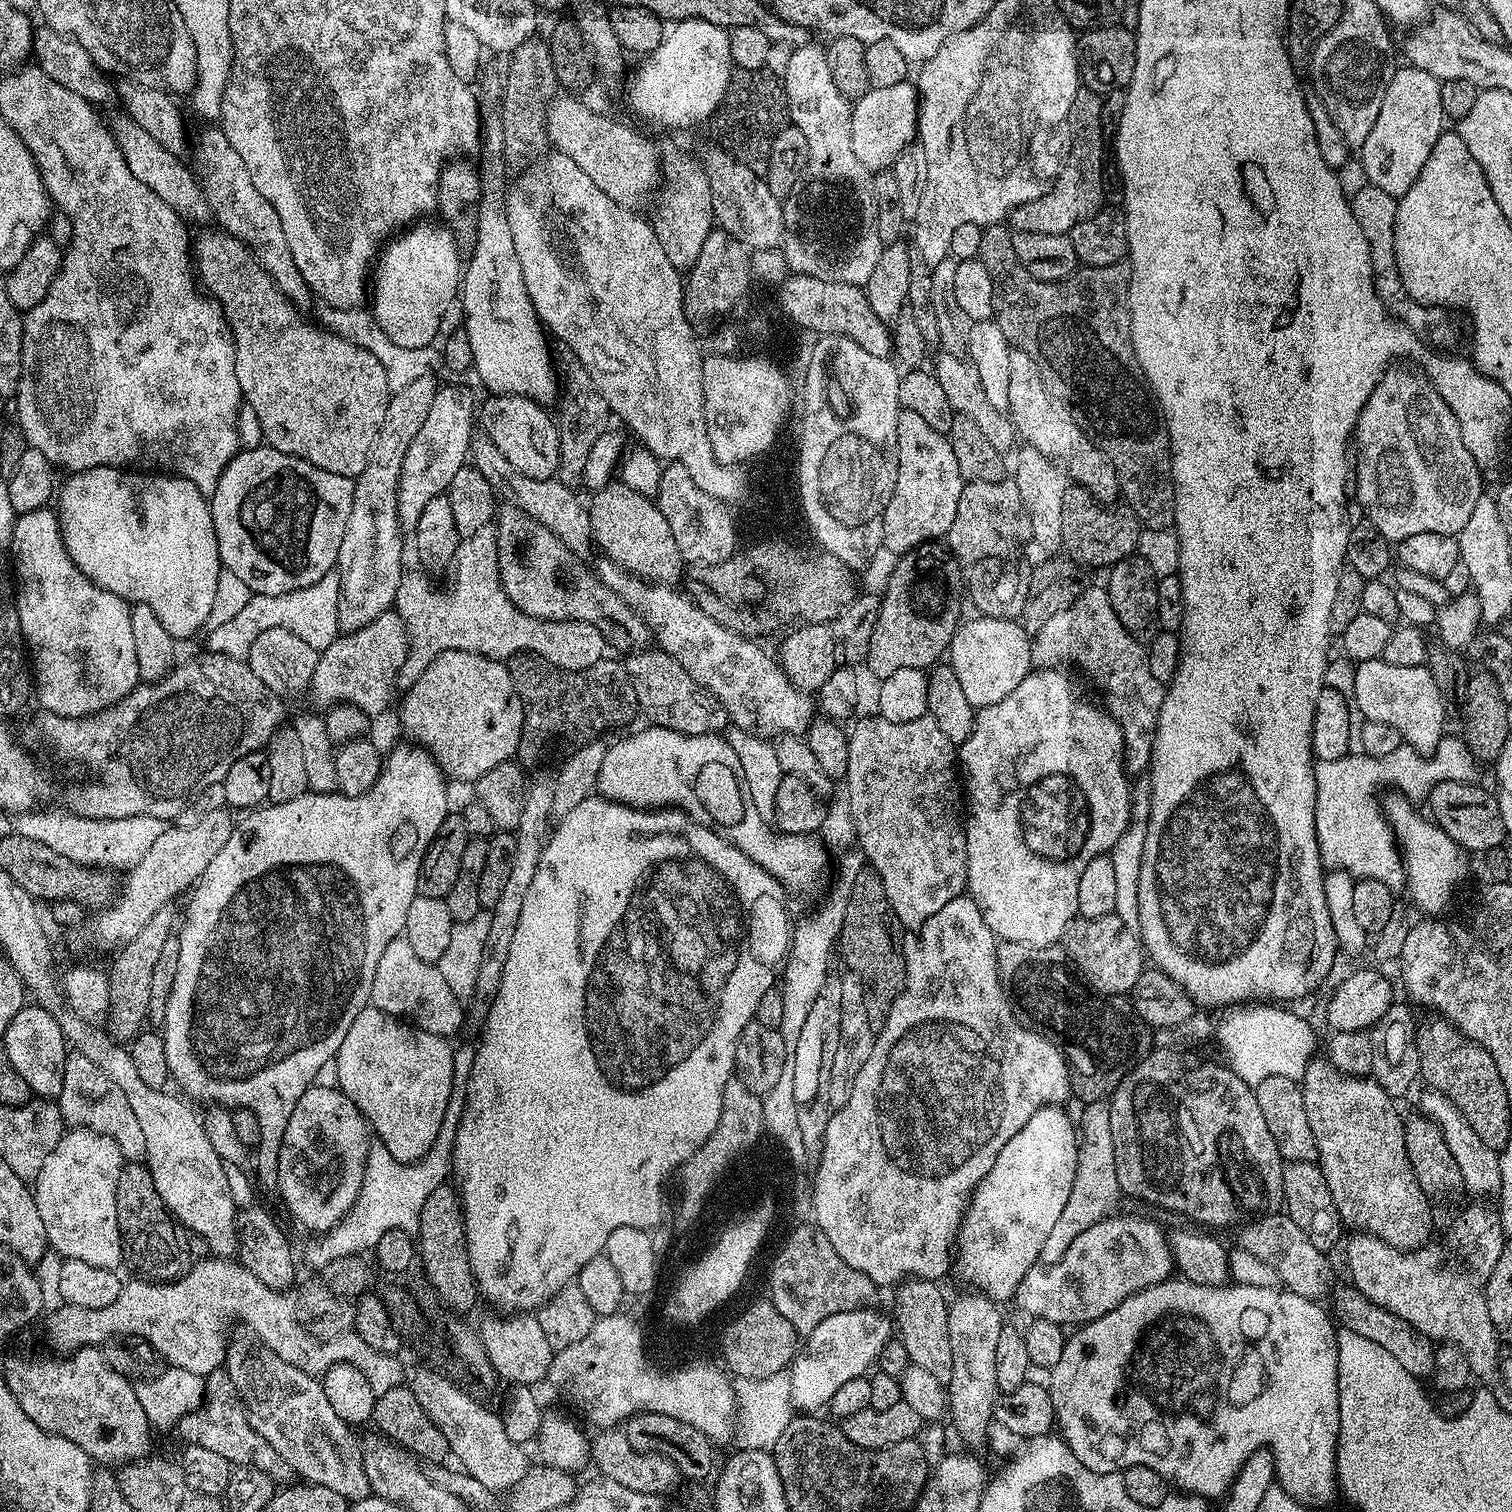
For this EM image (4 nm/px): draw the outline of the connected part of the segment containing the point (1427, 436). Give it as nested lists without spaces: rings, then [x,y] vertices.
[[[1393,366],[1384,373],[1384,377],[1380,380],[1378,386],[1374,388],[1374,394],[1370,394],[1370,398],[1366,402],[1366,406],[1362,406],[1362,414],[1356,423],[1356,431],[1354,433],[1354,492],[1356,488],[1356,496],[1360,499],[1360,504],[1364,507],[1367,523],[1374,525],[1389,542],[1399,542],[1410,538],[1410,534],[1450,534],[1456,536],[1462,530],[1462,526],[1466,526],[1466,522],[1470,522],[1470,514],[1474,514],[1474,506],[1478,506],[1478,498],[1482,494],[1480,488],[1484,484],[1482,470],[1478,466],[1478,462],[1474,460],[1474,454],[1470,454],[1470,450],[1466,450],[1466,442],[1462,440],[1462,430],[1460,429],[1460,420],[1454,418],[1454,414],[1450,410],[1450,406],[1446,406],[1446,402],[1438,394],[1438,390],[1432,385],[1431,380],[1423,374],[1411,372],[1413,369],[1400,368],[1404,366]]]

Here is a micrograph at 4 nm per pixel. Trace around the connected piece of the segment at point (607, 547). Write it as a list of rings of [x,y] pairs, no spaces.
[[[610,482],[595,493],[596,496],[588,504],[592,539],[595,547],[601,548],[603,555],[613,560],[625,572],[633,572],[642,580],[650,580],[657,584],[671,585],[672,580],[680,576],[680,568],[685,567],[684,560],[678,554],[678,546],[674,543],[674,534],[670,534],[670,525],[666,518],[662,518],[662,510],[657,506],[655,499],[638,494],[638,490],[630,490],[630,486],[619,482]]]

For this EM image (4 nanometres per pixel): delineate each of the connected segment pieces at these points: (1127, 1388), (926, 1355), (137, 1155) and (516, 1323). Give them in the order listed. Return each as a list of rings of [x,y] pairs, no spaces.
[[[1169,1278],[1161,1284],[1136,1292],[1130,1298],[1126,1298],[1126,1302],[1114,1306],[1114,1310],[1102,1314],[1102,1318],[1077,1327],[1073,1331],[1076,1333],[1068,1336],[1066,1346],[1062,1350],[1062,1362],[1058,1362],[1058,1366],[1051,1369],[1052,1410],[1058,1421],[1058,1432],[1060,1428],[1059,1435],[1074,1454],[1074,1458],[1078,1458],[1082,1466],[1098,1474],[1119,1473],[1134,1466],[1150,1466],[1150,1470],[1162,1474],[1162,1478],[1167,1480],[1173,1489],[1205,1498],[1223,1497],[1232,1487],[1234,1478],[1238,1470],[1242,1470],[1246,1458],[1266,1448],[1276,1458],[1276,1478],[1279,1487],[1284,1488],[1286,1494],[1290,1494],[1290,1498],[1294,1498],[1298,1503],[1316,1510],[1338,1496],[1336,1447],[1340,1429],[1337,1329],[1334,1327],[1333,1317],[1329,1313],[1328,1317],[1320,1307],[1315,1300],[1307,1300],[1305,1296],[1281,1290],[1279,1287],[1242,1286],[1235,1282],[1223,1286],[1206,1286],[1183,1278]]]
[[[909,1278],[895,1285],[896,1316],[894,1324],[898,1329],[898,1339],[906,1346],[906,1354],[911,1364],[922,1366],[933,1378],[946,1382],[954,1366],[950,1355],[950,1326],[948,1325],[949,1301],[944,1300],[941,1285],[935,1280]]]
[[[79,1054],[69,1055],[66,1062],[66,1078],[62,1080],[62,1094],[58,1097],[60,1113],[65,1125],[72,1128],[89,1128],[103,1136],[111,1136],[120,1148],[125,1161],[140,1162],[144,1160],[146,1137],[135,1116],[130,1110],[130,1102],[126,1102],[126,1094],[114,1086],[114,1082],[90,1058]]]
[[[492,1314],[496,1316],[488,1316],[485,1318],[484,1321],[480,1324],[480,1330],[478,1329],[478,1337],[482,1344],[482,1346],[485,1348],[486,1352],[486,1358],[489,1360],[489,1366],[491,1368],[491,1371],[493,1373],[498,1374],[501,1376],[502,1379],[508,1380],[507,1383],[509,1385],[514,1384],[527,1384],[531,1386],[538,1385],[537,1383],[539,1380],[541,1382],[547,1381],[548,1378],[548,1371],[550,1370],[550,1362],[552,1361],[554,1350],[550,1346],[550,1342],[546,1342],[546,1334],[542,1334],[542,1330],[538,1326],[538,1322],[536,1321],[535,1315],[532,1314]]]

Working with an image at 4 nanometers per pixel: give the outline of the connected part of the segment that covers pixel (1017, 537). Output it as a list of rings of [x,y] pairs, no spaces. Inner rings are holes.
[[[1012,478],[998,482],[965,483],[962,498],[958,498],[958,514],[950,522],[946,547],[961,565],[971,566],[992,557],[1008,558],[1015,548],[1031,541],[1030,515],[1022,504],[1018,487]]]

